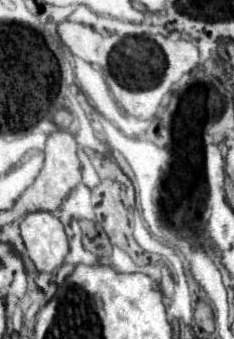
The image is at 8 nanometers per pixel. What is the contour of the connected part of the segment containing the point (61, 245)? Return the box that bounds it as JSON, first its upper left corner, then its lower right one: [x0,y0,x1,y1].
[19,212,69,272]

